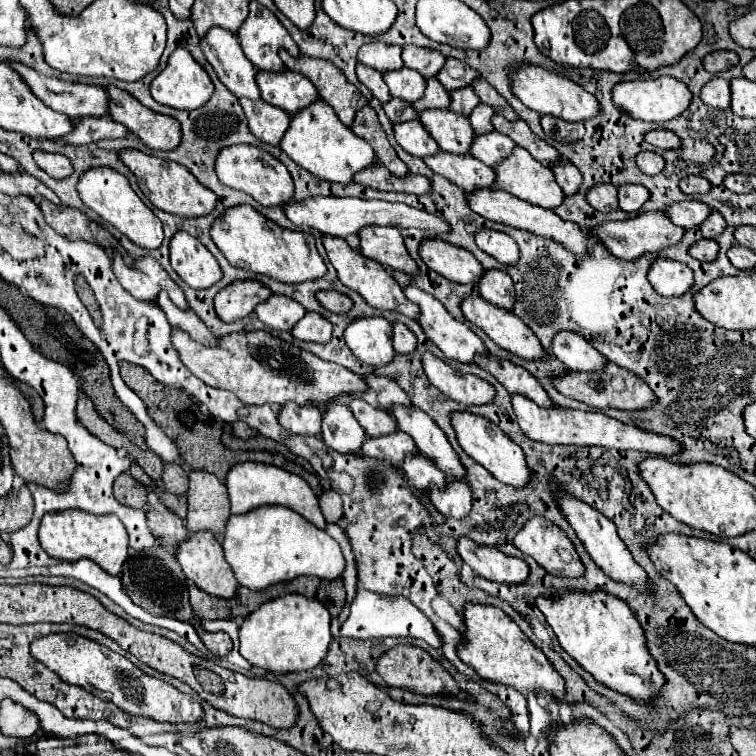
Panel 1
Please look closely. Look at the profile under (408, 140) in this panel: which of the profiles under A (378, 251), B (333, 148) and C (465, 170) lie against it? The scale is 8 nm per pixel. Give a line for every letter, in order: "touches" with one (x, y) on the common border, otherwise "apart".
A: apart
B: apart
C: touches (432, 155)

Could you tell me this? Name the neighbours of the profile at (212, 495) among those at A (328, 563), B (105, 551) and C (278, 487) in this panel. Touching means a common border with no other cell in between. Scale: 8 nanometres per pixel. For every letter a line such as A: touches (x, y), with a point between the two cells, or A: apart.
A: touches (224, 526)
B: apart
C: touches (228, 497)

